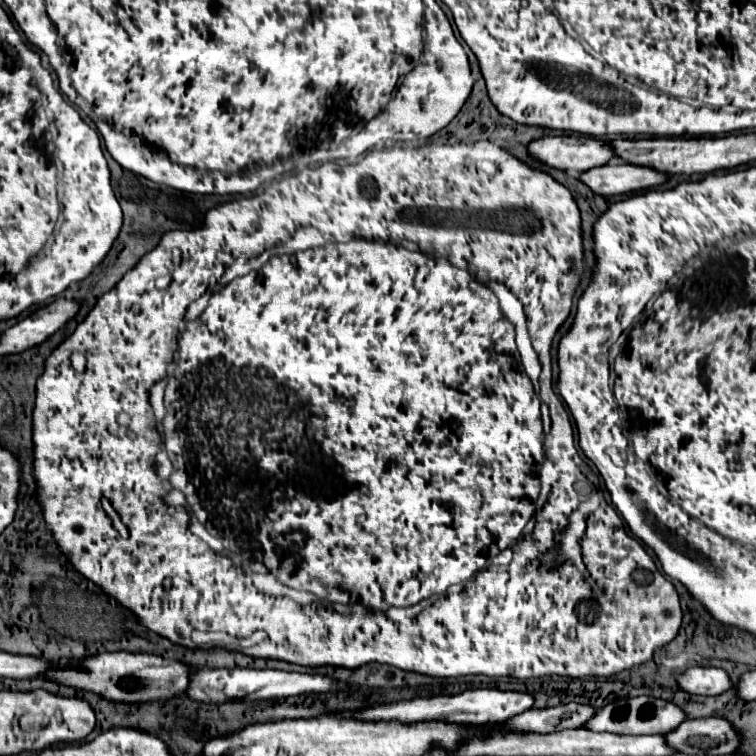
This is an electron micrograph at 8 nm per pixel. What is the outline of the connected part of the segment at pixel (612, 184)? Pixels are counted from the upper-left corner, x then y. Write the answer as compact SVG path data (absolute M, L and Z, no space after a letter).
M610 162L580 174L580 180L602 196L648 190L664 184L668 178L670 174L656 174L656 170L646 170L646 166L630 166L628 162Z

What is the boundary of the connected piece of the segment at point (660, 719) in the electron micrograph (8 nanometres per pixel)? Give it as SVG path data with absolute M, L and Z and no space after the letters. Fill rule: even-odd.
M638 696L638 698L616 700L612 704L598 708L598 714L590 718L590 726L584 726L584 728L594 730L594 732L610 730L612 734L666 734L684 720L686 720L686 714L672 702L656 700L650 696Z

